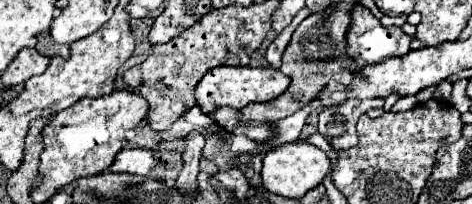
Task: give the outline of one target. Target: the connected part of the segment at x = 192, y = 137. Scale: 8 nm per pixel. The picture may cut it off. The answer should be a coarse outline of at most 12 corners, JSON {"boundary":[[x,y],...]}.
{"boundary":[[200,133],[186,137],[184,153],[202,153],[204,137]]}

